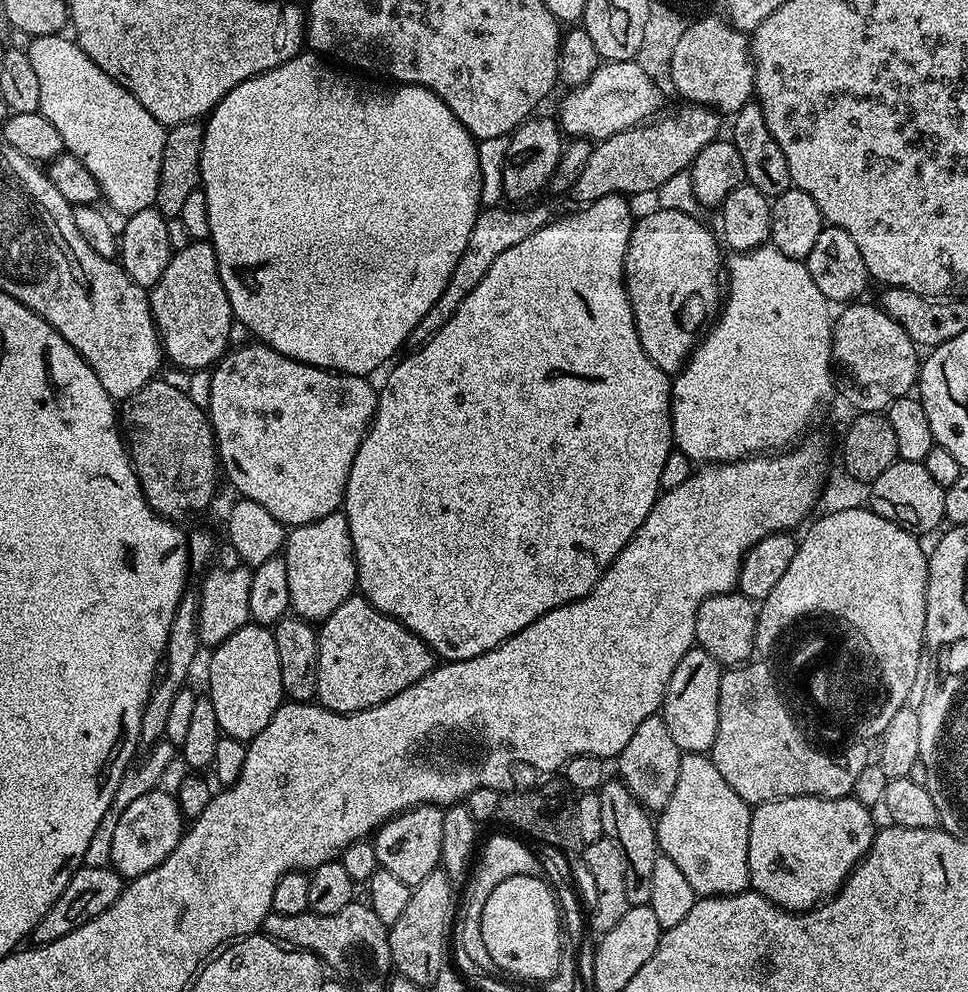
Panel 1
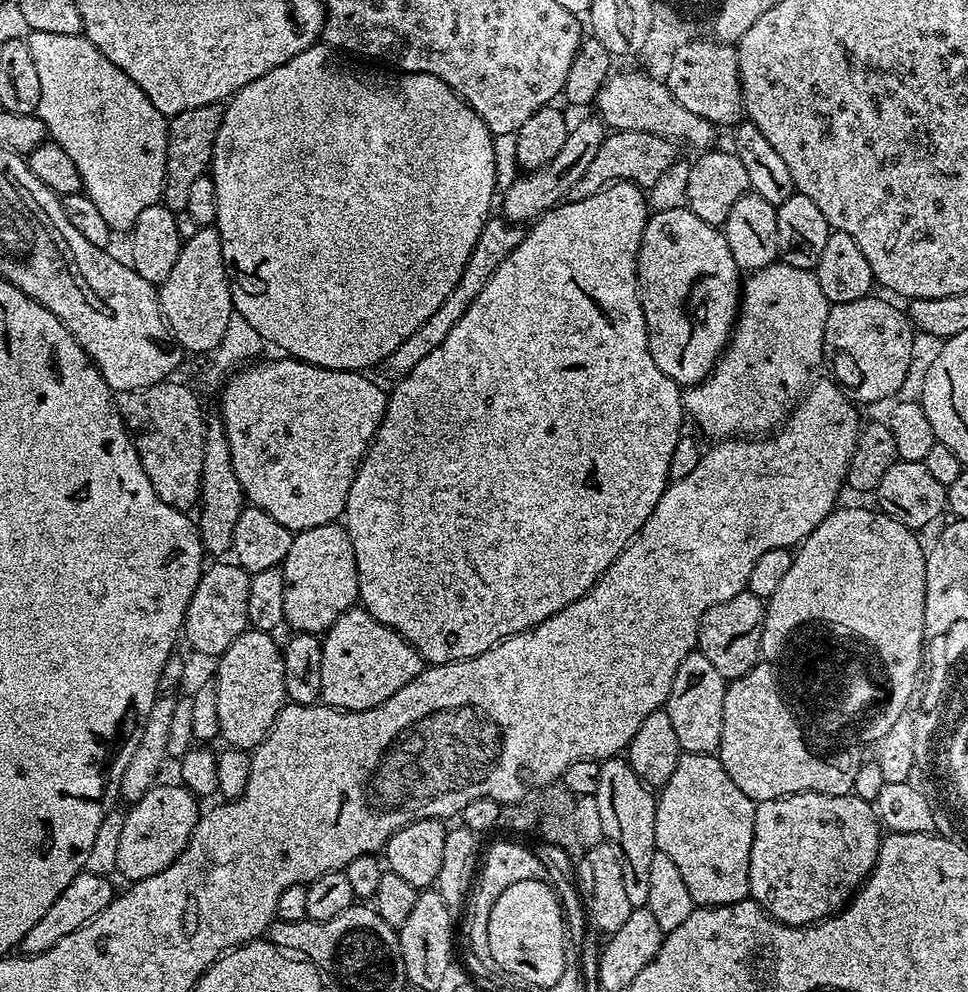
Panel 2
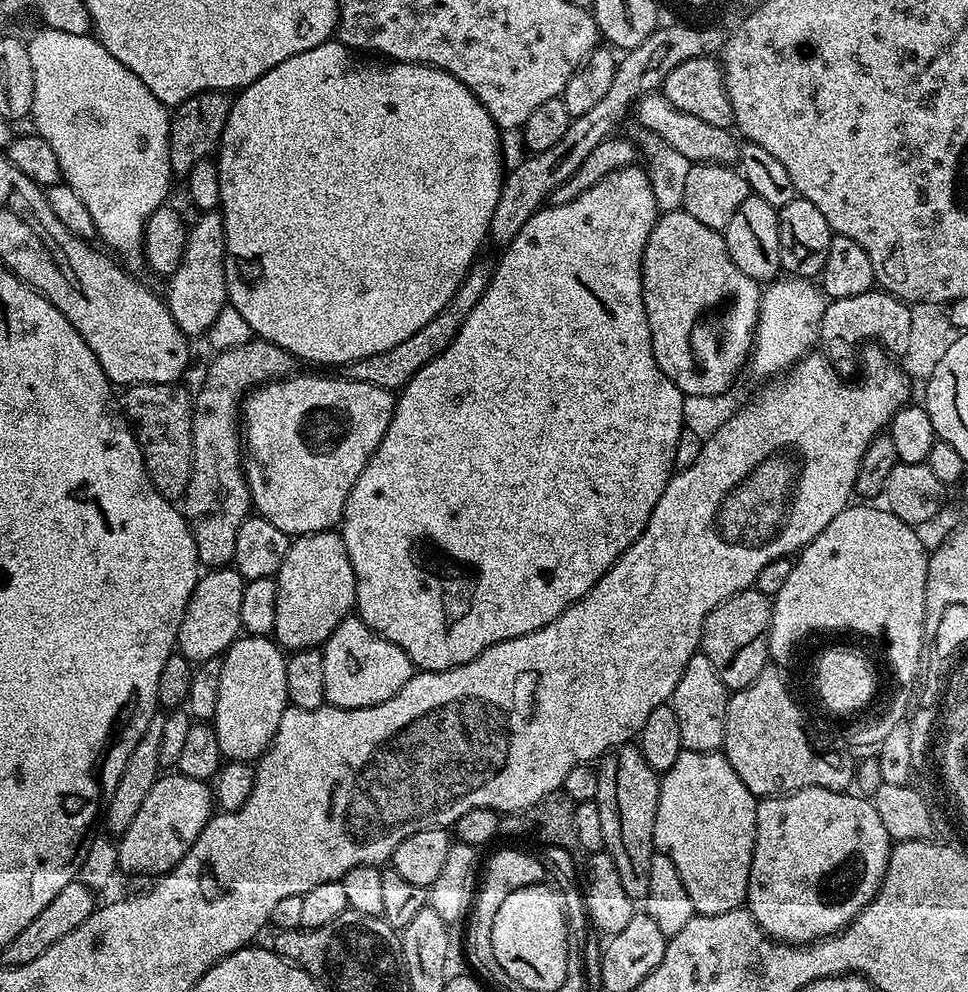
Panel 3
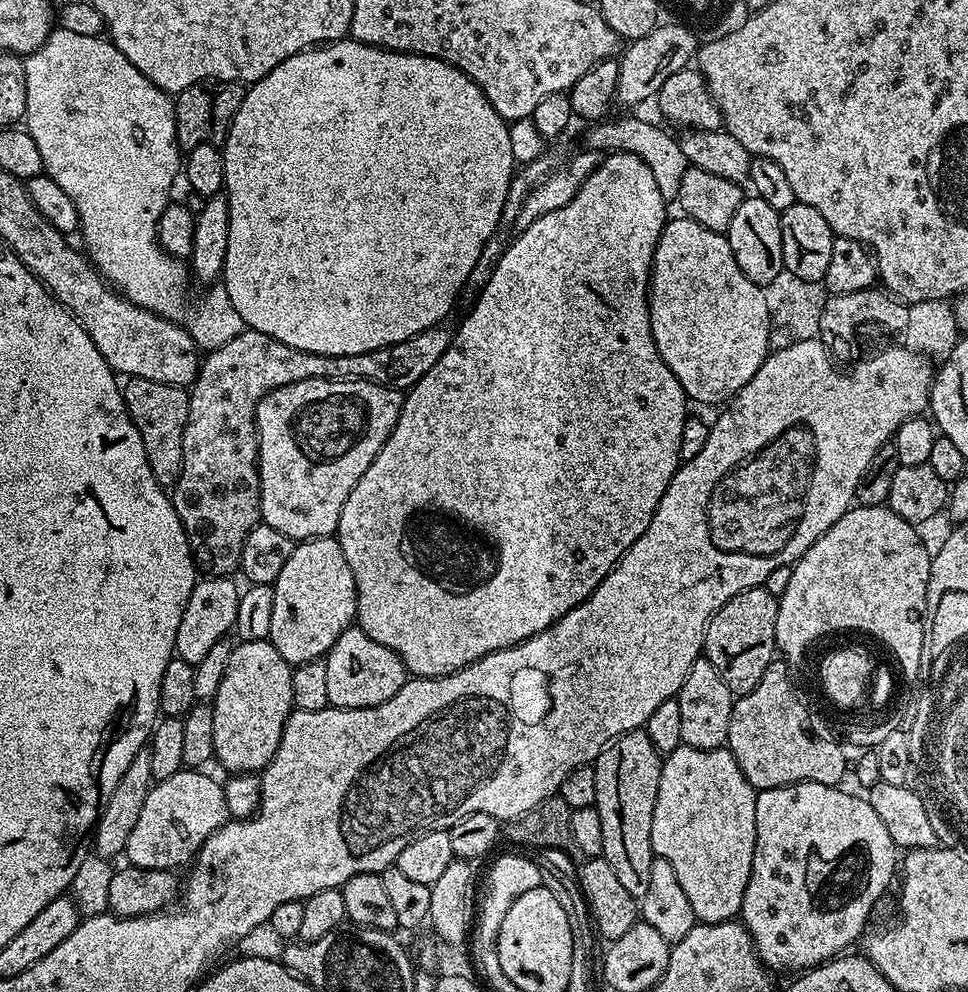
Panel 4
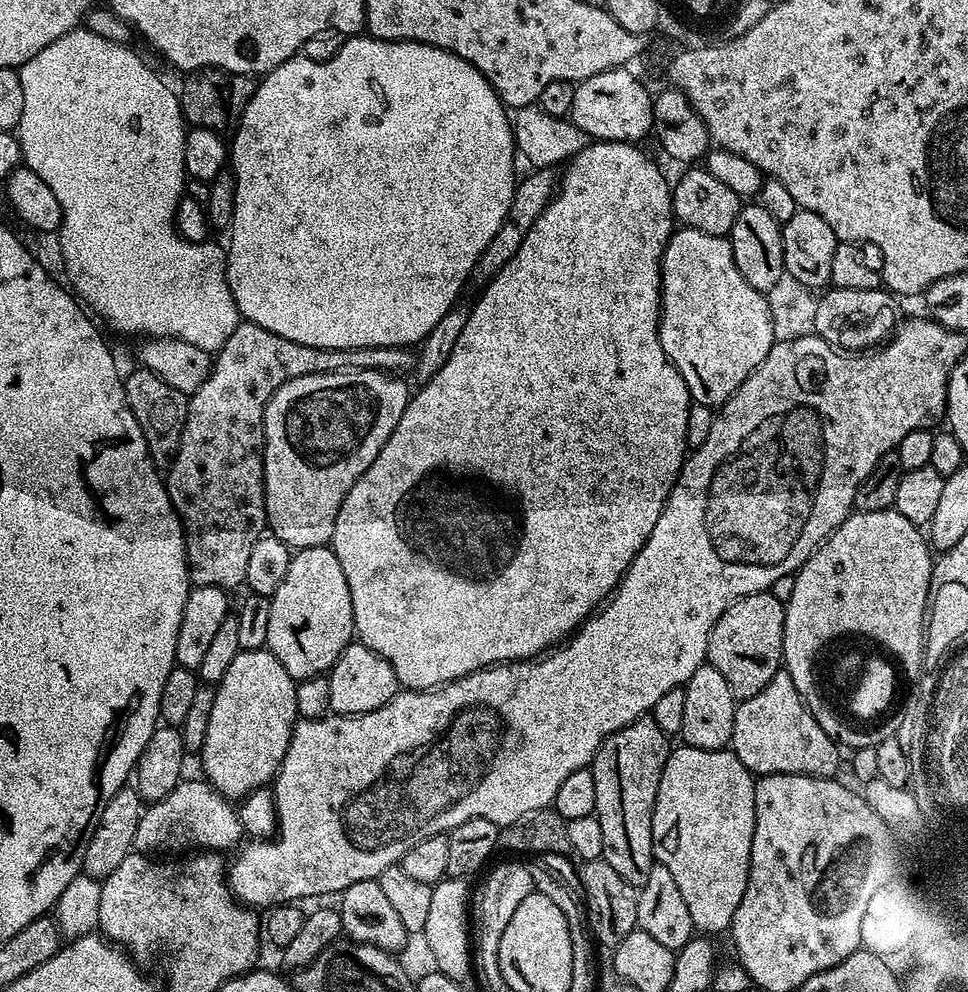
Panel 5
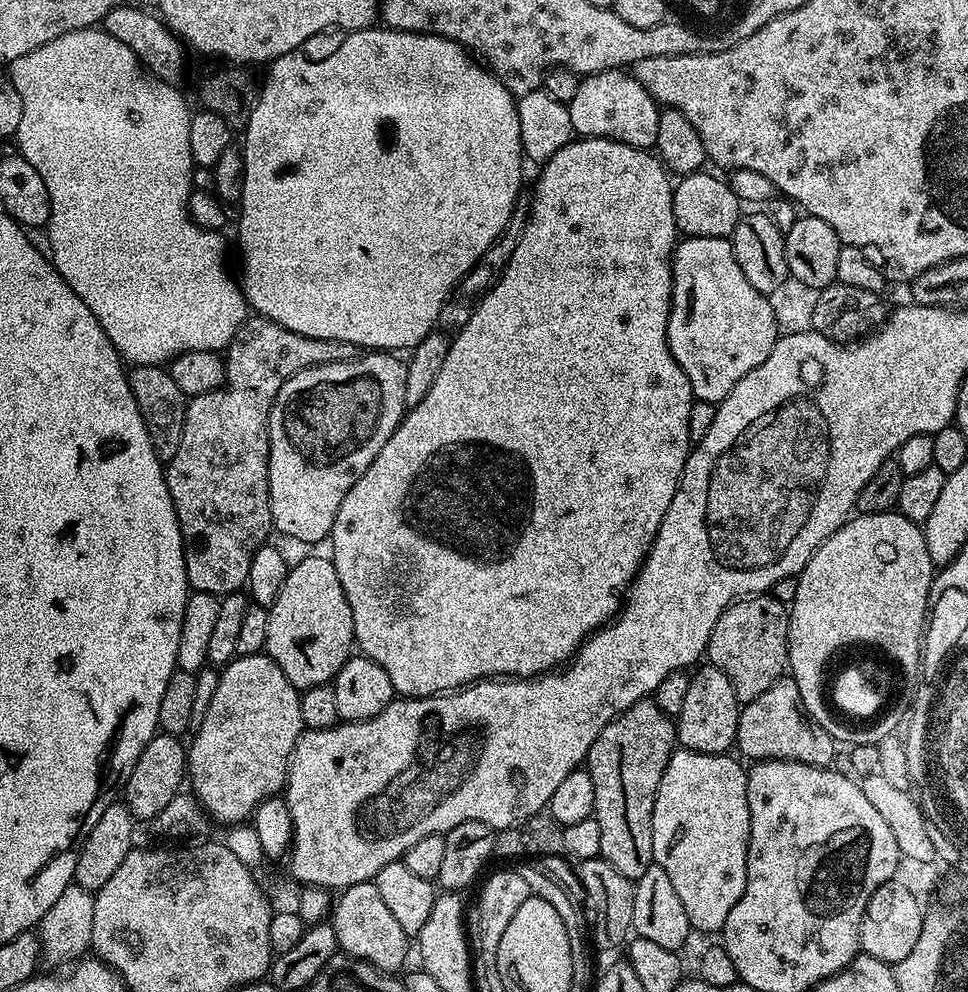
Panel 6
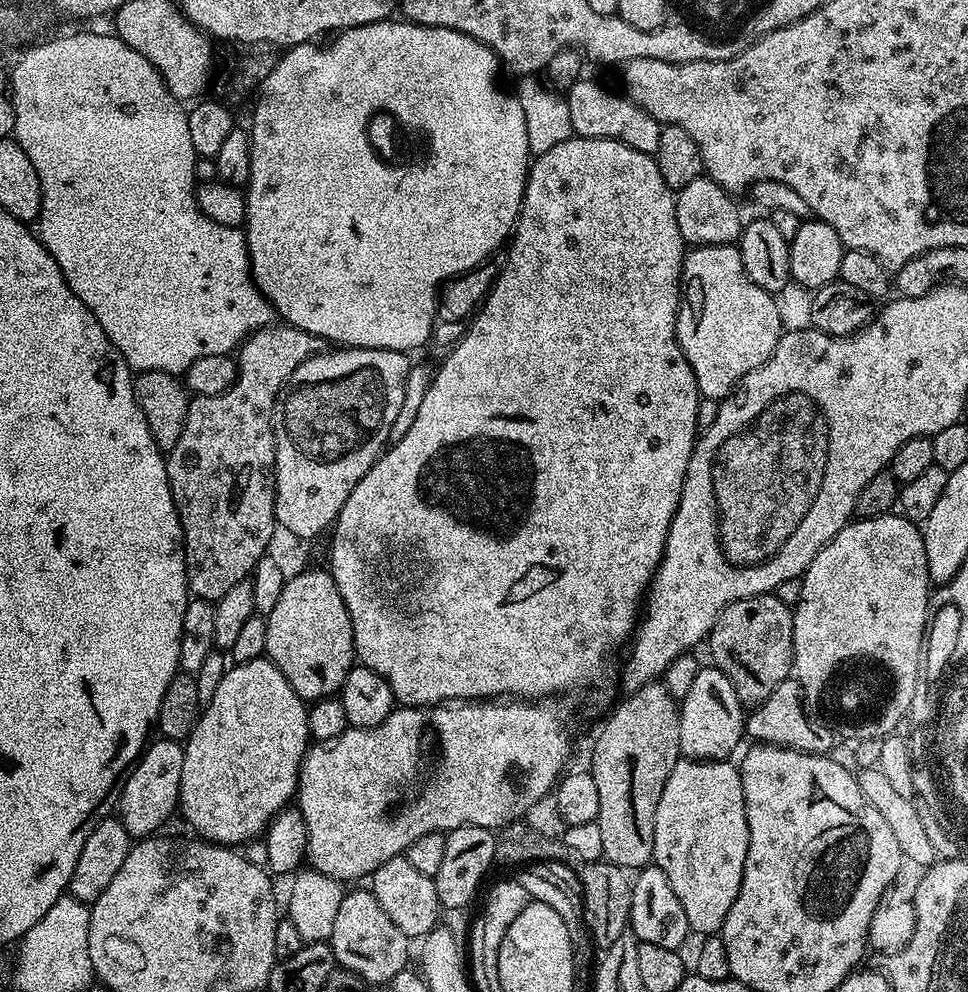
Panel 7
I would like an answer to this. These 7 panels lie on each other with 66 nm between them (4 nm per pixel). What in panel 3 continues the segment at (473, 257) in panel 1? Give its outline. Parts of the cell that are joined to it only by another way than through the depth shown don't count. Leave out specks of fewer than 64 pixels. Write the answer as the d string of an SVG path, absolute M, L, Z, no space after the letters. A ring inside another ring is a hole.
M483 258L477 259L464 275L464 281L458 286L454 298L450 298L450 302L446 302L446 306L442 306L440 313L430 322L426 322L426 326L422 326L422 330L414 330L414 334L410 334L410 338L406 338L406 342L398 342L398 346L394 346L390 350L382 350L382 354L374 354L370 358L353 360L352 363L343 365L343 379L366 382L389 390L404 389L410 382L410 378L414 378L414 374L418 374L418 370L422 370L422 366L426 366L431 360L438 358L438 354L442 354L446 350L446 346L450 346L450 342L454 342L462 322L466 322L470 310L474 310L474 306L478 306L492 277L493 267L491 259L489 261L483 260Z

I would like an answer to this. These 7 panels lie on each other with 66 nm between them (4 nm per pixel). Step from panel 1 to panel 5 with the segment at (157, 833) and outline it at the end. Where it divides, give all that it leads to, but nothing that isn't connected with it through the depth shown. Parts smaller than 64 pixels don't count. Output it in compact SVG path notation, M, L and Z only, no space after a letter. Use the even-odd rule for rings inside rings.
M181 779L180 784L174 786L174 790L170 790L170 794L166 794L161 800L151 801L145 807L138 822L135 851L164 854L167 853L164 852L167 848L225 850L224 848L233 847L232 849L235 849L245 839L246 833L240 821L239 811L207 780L188 779Z

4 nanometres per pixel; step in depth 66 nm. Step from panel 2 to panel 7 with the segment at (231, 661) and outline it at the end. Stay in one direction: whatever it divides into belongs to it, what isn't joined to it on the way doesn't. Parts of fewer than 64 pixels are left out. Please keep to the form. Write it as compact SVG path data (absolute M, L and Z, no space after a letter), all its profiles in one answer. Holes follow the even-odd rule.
M267 658L251 660L245 664L233 663L225 671L222 682L218 682L218 690L214 690L214 698L203 705L202 711L196 719L193 730L183 741L184 757L182 758L182 782L180 783L180 803L178 805L179 815L184 815L184 820L193 828L195 835L201 840L209 841L213 844L226 844L229 846L244 846L249 842L263 837L268 831L268 823L284 808L293 803L300 786L300 763L304 761L304 755L308 753L310 747L310 737L308 734L308 708L300 695L286 682L282 670Z

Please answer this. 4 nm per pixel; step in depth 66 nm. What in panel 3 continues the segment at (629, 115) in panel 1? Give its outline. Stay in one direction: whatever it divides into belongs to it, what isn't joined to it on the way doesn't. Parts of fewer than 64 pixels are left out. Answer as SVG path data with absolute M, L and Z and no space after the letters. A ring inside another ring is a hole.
M649 94L641 97L635 105L634 116L635 114L640 119L637 120L639 127L649 128L654 134L661 136L670 146L674 146L674 150L678 150L678 154L684 155L692 165L726 164L732 166L740 159L741 145L736 144L737 137L729 129L710 126L710 122L702 122L702 118L694 114L686 114L678 110L678 106L674 106L662 94Z

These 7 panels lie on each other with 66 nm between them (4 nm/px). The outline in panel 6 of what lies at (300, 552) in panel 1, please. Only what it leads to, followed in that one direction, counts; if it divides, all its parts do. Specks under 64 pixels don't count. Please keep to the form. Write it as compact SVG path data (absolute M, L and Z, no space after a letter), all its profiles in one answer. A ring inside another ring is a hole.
M308 556L293 563L278 598L268 608L270 630L266 630L266 654L298 690L332 684L354 652L354 622L350 602L338 582L331 559Z

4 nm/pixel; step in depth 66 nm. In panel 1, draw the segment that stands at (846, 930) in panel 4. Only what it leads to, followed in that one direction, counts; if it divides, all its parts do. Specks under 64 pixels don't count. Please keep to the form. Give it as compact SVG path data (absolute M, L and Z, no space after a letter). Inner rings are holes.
M851 795L833 800L823 800L821 796L791 796L755 805L748 847L751 891L759 892L771 904L787 912L809 912L816 905L831 900L872 847L872 815L866 805L859 804Z

